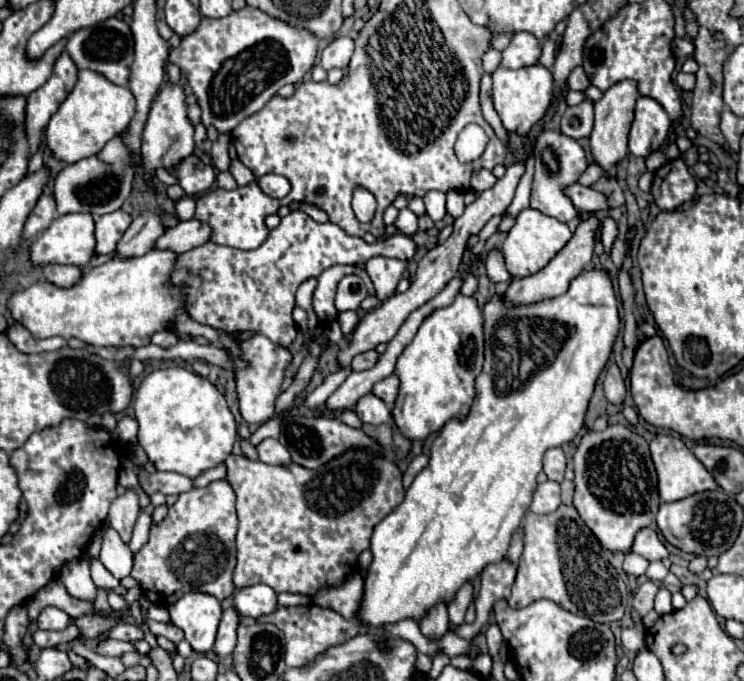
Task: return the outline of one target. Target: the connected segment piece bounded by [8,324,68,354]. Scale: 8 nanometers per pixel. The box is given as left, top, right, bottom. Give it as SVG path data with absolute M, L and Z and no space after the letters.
M14 324L8 328L8 338L12 340L12 344L26 352L26 354L38 354L38 352L48 352L48 350L60 350L62 346L66 346L66 338L60 336L52 336L52 338L34 338L22 324Z

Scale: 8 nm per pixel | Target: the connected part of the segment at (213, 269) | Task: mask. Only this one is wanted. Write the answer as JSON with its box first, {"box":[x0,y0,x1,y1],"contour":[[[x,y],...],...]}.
{"box":[172,210,416,346],"contour":[[[292,210],[258,250],[236,250],[206,242],[180,254],[172,282],[184,286],[186,308],[196,322],[226,332],[258,332],[276,344],[290,346],[298,334],[292,320],[294,294],[304,280],[320,276],[334,264],[356,266],[366,264],[374,256],[410,260],[416,250],[416,242],[402,232],[366,244],[362,238],[348,236],[332,222],[318,224],[306,212]]]}

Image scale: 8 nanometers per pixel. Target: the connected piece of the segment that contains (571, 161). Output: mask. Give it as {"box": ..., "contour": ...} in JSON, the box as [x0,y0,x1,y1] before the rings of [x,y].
{"box":[530,130,588,222],"contour":[[[542,130],[540,136],[536,138],[536,144],[532,148],[534,156],[536,156],[536,174],[534,174],[534,184],[532,184],[532,198],[530,198],[530,208],[540,210],[546,216],[552,216],[560,222],[570,222],[572,218],[578,216],[572,200],[568,196],[564,196],[562,188],[568,184],[578,182],[580,174],[588,168],[586,162],[586,154],[582,150],[582,146],[556,130]]]}

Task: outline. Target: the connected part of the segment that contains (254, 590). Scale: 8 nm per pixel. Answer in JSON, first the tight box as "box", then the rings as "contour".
{"box":[232,584,278,618],"contour":[[[254,584],[248,588],[238,588],[234,592],[232,606],[240,616],[260,618],[264,614],[274,612],[278,608],[278,602],[276,602],[276,592],[270,590],[270,586]]]}

